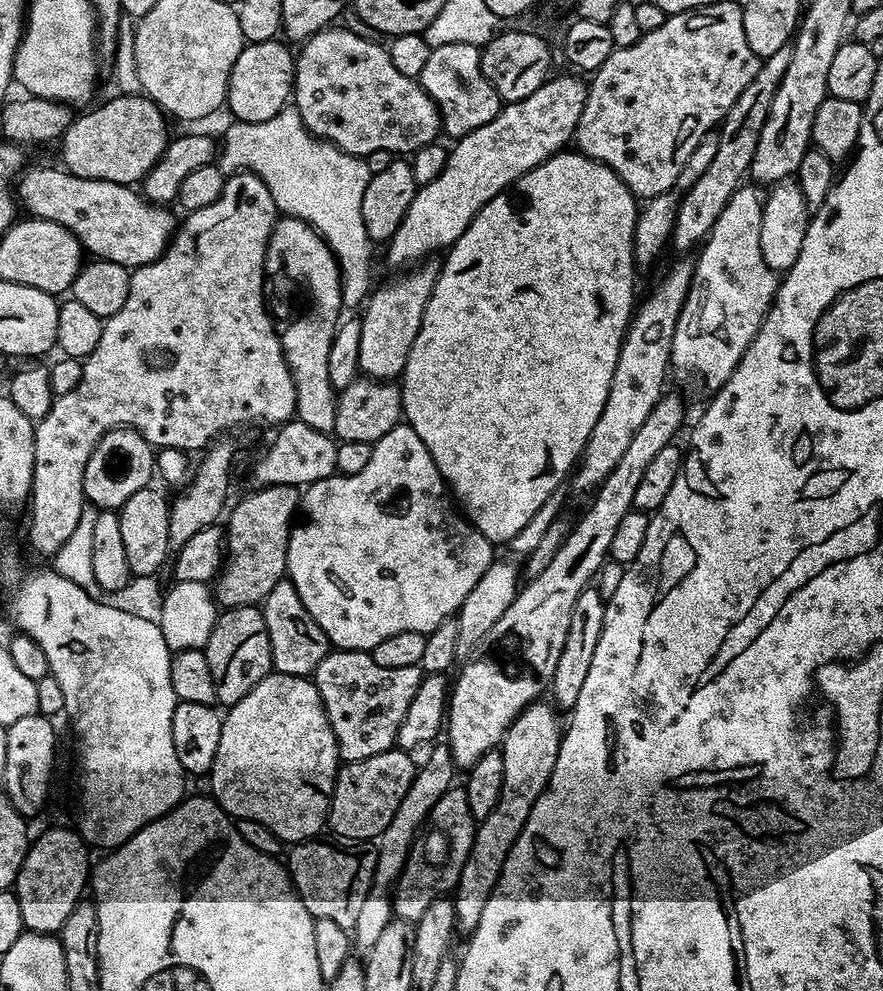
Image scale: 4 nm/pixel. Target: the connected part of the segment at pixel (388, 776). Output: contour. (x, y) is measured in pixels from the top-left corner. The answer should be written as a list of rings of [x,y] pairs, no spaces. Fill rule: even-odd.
[[[389,750],[382,754],[374,754],[374,758],[362,758],[361,760],[353,760],[345,763],[336,774],[336,785],[332,791],[332,804],[328,807],[328,818],[326,821],[327,827],[329,829],[332,827],[333,830],[336,831],[333,833],[335,833],[337,837],[345,840],[363,840],[365,842],[375,841],[376,837],[380,834],[380,829],[390,826],[390,818],[394,818],[394,814],[398,810],[402,798],[406,798],[406,790],[410,790],[410,782],[415,778],[418,767],[417,761],[414,762],[412,759],[413,757],[403,750]]]

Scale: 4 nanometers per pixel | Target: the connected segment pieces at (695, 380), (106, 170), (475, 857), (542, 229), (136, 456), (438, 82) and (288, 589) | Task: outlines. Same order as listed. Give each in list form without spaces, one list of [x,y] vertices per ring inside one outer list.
[[[741,186],[726,202],[722,214],[708,231],[700,257],[695,257],[692,270],[690,290],[686,294],[686,302],[678,314],[678,326],[674,326],[672,339],[672,362],[674,376],[684,384],[693,384],[696,388],[705,388],[708,394],[714,394],[728,381],[730,374],[737,370],[738,362],[744,351],[752,345],[753,340],[761,332],[760,327],[766,318],[772,299],[776,297],[778,287],[777,273],[772,271],[762,258],[759,249],[759,224],[761,201],[757,198],[755,187]]]
[[[143,94],[113,97],[101,108],[92,108],[85,116],[73,119],[58,144],[62,164],[78,178],[136,186],[164,153],[170,139],[169,121],[160,107]]]
[[[533,702],[521,710],[503,738],[499,749],[502,754],[502,794],[498,794],[498,806],[494,806],[494,810],[476,824],[470,854],[454,889],[457,933],[470,934],[478,926],[478,918],[482,918],[486,902],[490,902],[490,894],[502,874],[502,866],[518,834],[522,834],[526,818],[530,818],[530,810],[534,810],[534,802],[538,802],[550,782],[554,762],[558,762],[562,739],[561,713],[551,703],[544,703]]]
[[[579,150],[557,152],[546,162],[542,162],[534,170],[530,170],[522,178],[514,181],[509,188],[500,192],[486,206],[482,206],[482,210],[472,219],[470,226],[466,226],[462,238],[458,238],[451,248],[447,249],[446,255],[443,257],[443,259],[445,258],[444,265],[442,263],[439,265],[434,290],[430,294],[430,302],[426,302],[426,310],[422,314],[422,326],[418,330],[418,338],[414,338],[414,346],[410,346],[410,354],[406,358],[406,366],[402,373],[404,384],[399,385],[402,416],[407,427],[412,428],[414,434],[418,434],[418,438],[422,438],[426,450],[430,450],[430,458],[434,458],[434,466],[438,466],[445,485],[450,489],[455,503],[462,509],[468,523],[474,525],[484,537],[492,541],[493,545],[500,546],[507,540],[514,539],[515,536],[517,539],[523,533],[526,522],[530,522],[530,518],[534,518],[538,506],[542,506],[542,502],[546,502],[546,498],[550,498],[550,494],[554,494],[554,490],[561,487],[569,479],[570,473],[575,469],[580,459],[581,450],[584,449],[590,438],[590,430],[594,430],[594,422],[598,422],[598,414],[602,414],[602,406],[606,406],[606,394],[610,394],[610,378],[614,378],[614,366],[618,362],[620,344],[624,340],[625,332],[628,331],[628,322],[632,319],[634,311],[634,300],[632,304],[632,268],[634,269],[632,231],[636,225],[637,215],[637,197],[633,196],[632,192],[618,178],[618,174],[614,174],[614,170],[610,170],[610,166],[592,160],[589,156],[583,156]]]
[[[115,428],[105,434],[90,454],[84,471],[84,499],[97,510],[119,510],[130,494],[149,487],[156,472],[156,452],[133,428]]]
[[[454,42],[432,49],[418,79],[426,94],[436,103],[445,137],[448,135],[459,138],[478,130],[478,126],[486,126],[502,107],[502,101],[494,86],[490,86],[486,74],[482,74],[480,48],[475,44]]]
[[[282,579],[274,590],[270,590],[262,602],[262,611],[266,630],[270,634],[273,669],[282,674],[311,677],[318,662],[328,656],[330,645],[322,626],[318,626],[318,622],[310,618],[306,606],[302,606],[302,598],[298,598],[298,590],[294,590],[291,580]]]

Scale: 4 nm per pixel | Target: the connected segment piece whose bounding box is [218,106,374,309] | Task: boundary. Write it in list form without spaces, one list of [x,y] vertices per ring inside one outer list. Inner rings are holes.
[[[285,106],[266,122],[246,122],[236,120],[224,132],[224,144],[218,148],[218,167],[226,174],[235,174],[241,170],[253,172],[268,190],[276,203],[277,213],[292,216],[309,224],[328,244],[328,249],[336,253],[336,261],[340,264],[340,299],[348,309],[359,309],[367,301],[373,291],[372,284],[372,248],[368,231],[362,222],[362,194],[366,194],[369,173],[364,158],[352,156],[328,143],[327,140],[310,138],[305,131],[302,118],[295,107]]]

